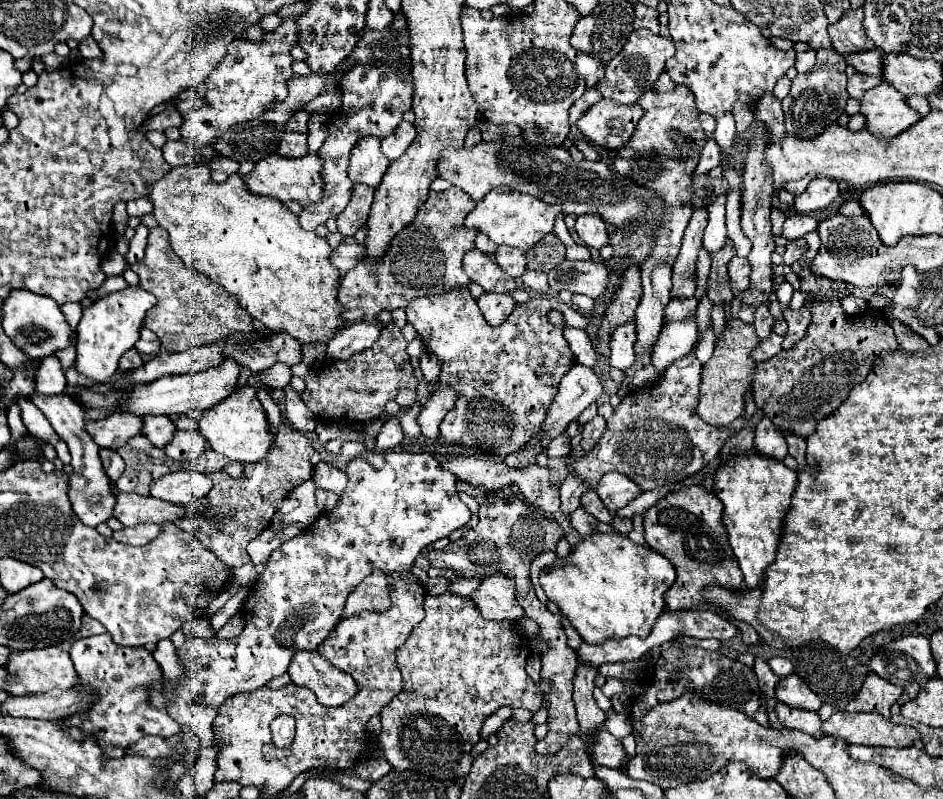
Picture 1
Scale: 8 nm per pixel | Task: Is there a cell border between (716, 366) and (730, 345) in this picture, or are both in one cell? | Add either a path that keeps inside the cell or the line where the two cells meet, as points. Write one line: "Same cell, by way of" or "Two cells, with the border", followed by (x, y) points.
Same cell, by way of (724, 361), (737, 348)

